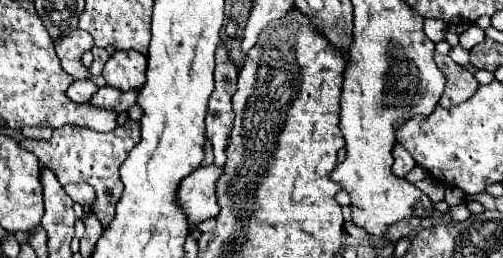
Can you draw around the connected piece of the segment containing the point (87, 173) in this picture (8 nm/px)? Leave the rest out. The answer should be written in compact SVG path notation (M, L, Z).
M127 120L123 126L117 126L117 130L111 132L95 132L83 126L61 126L53 132L49 140L21 140L21 148L33 152L41 166L53 170L57 174L57 180L61 184L71 182L87 182L95 190L95 200L91 204L91 210L101 216L109 216L115 210L117 198L121 196L121 178L119 178L119 166L125 162L127 154L137 146L139 142L139 122Z

